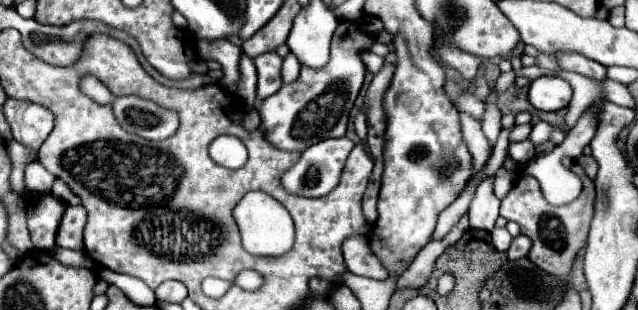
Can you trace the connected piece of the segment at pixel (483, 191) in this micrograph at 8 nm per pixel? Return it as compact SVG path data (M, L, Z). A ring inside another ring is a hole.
M492 179L482 181L470 203L470 227L492 231L498 219L498 207L500 199L492 193Z

